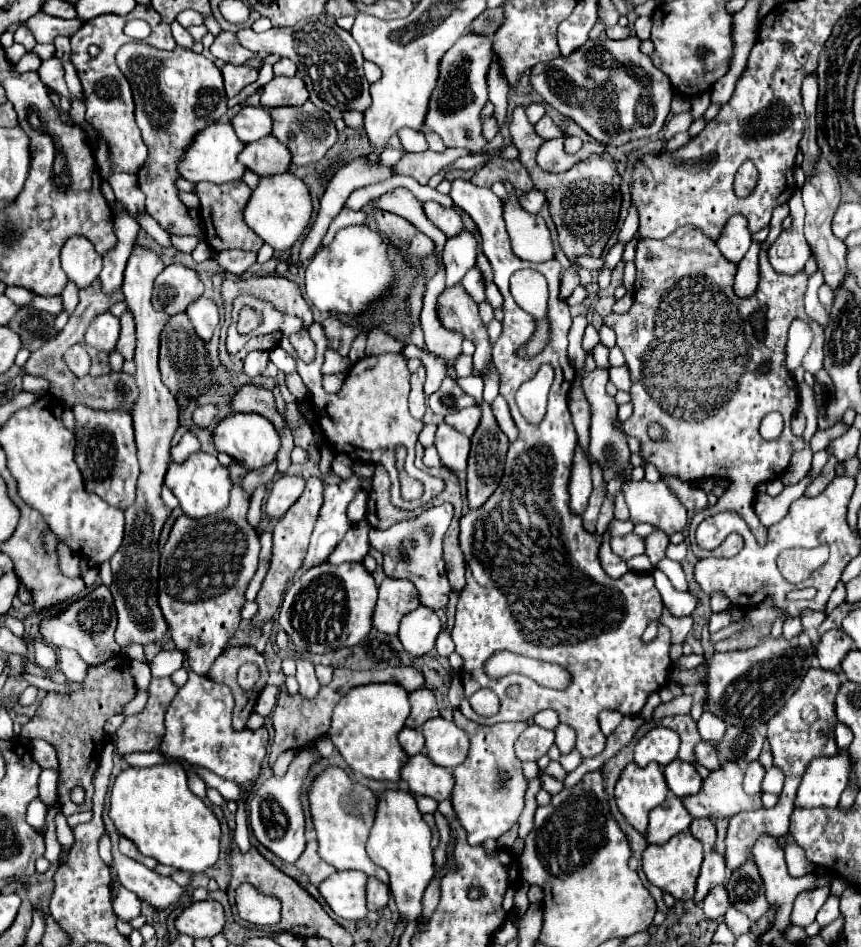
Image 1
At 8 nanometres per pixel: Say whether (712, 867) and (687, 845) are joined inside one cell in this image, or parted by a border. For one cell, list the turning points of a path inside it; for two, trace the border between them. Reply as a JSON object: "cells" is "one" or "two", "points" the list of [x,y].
{"cells":"two","points":[[694,899],[697,880],[700,874],[700,869],[702,866],[705,850]]}

